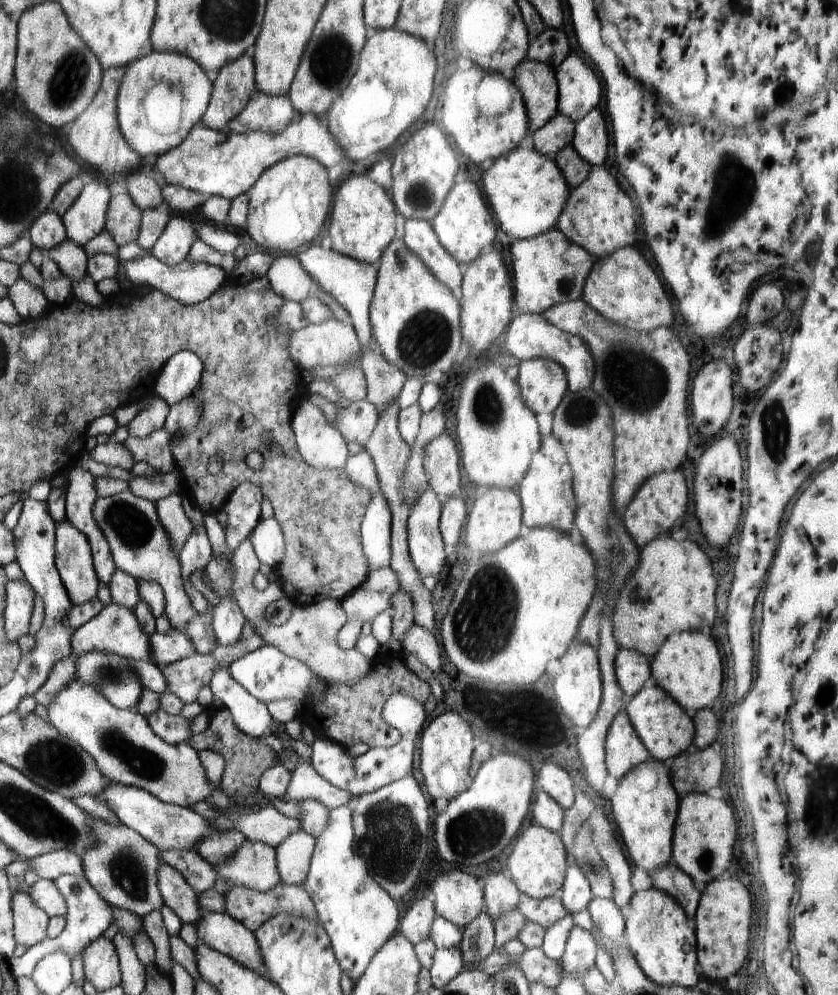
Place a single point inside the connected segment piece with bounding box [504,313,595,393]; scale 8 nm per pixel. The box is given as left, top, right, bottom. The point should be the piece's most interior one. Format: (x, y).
(530, 336)

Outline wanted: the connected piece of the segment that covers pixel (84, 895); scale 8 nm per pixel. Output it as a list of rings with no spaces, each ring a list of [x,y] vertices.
[[[62,874],[54,880],[56,888],[60,890],[60,894],[64,896],[66,900],[66,925],[64,931],[56,938],[45,938],[28,948],[27,951],[21,957],[12,956],[8,959],[10,972],[15,978],[30,977],[36,964],[46,956],[46,954],[52,954],[56,950],[62,950],[68,958],[74,958],[78,954],[82,954],[88,944],[91,944],[96,938],[101,935],[106,936],[108,940],[112,941],[112,938],[118,933],[118,926],[113,923],[112,918],[112,906],[108,902],[104,901],[104,898],[90,886],[90,882],[82,876],[74,876],[68,874]]]

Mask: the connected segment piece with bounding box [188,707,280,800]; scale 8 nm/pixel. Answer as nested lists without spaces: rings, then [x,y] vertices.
[[[225,707],[216,710],[211,715],[208,728],[204,732],[192,736],[188,744],[197,752],[207,749],[220,754],[224,758],[225,770],[222,772],[222,778],[220,778],[220,788],[222,788],[224,794],[228,794],[230,798],[236,798],[236,800],[238,800],[238,796],[254,796],[254,792],[258,792],[262,772],[280,763],[279,755],[272,752],[268,744],[243,734],[236,727],[236,722],[231,718],[231,713]]]

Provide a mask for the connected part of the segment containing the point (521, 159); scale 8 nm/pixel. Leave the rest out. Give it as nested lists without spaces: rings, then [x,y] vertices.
[[[529,142],[516,147],[512,152],[494,159],[494,164],[483,172],[482,188],[498,220],[498,226],[511,238],[530,239],[556,227],[558,218],[565,208],[571,188],[563,172],[554,160],[540,154]]]

